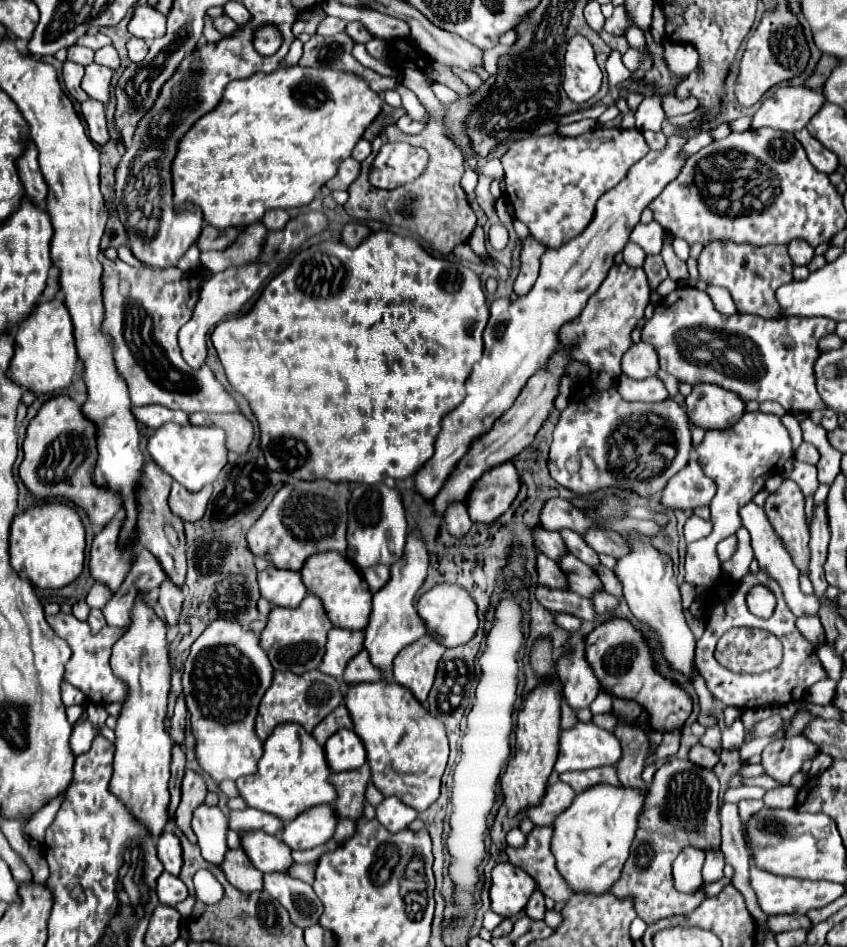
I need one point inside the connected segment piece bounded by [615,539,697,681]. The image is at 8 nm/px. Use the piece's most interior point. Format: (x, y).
(651, 591)

